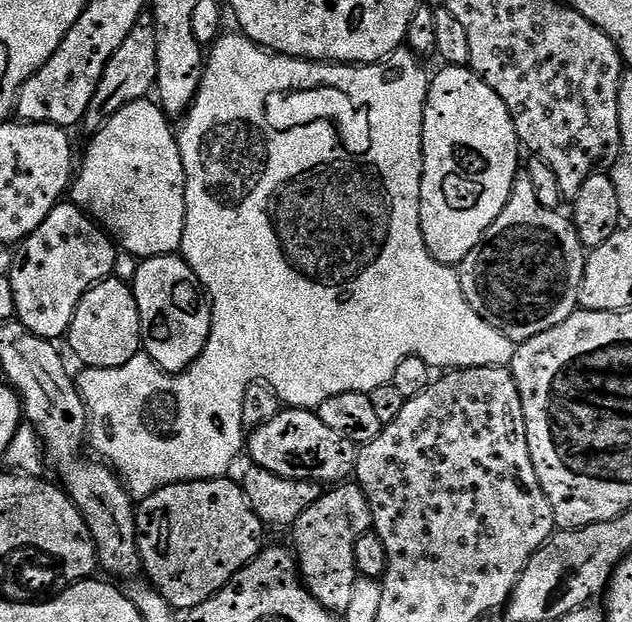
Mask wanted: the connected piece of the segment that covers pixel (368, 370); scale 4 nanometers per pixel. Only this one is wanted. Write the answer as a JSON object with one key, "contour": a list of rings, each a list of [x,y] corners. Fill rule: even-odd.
{"contour":[[[236,34],[236,36],[220,35],[210,49],[209,55],[205,60],[201,86],[195,95],[195,102],[182,121],[183,129],[180,127],[177,132],[179,149],[181,150],[181,162],[185,166],[185,206],[187,207],[187,221],[183,231],[183,246],[181,255],[186,260],[187,265],[195,271],[200,284],[203,285],[203,291],[207,294],[207,299],[211,301],[211,333],[209,342],[205,342],[205,350],[184,372],[164,372],[162,368],[152,362],[150,356],[140,354],[125,362],[125,366],[116,368],[89,368],[84,367],[83,373],[78,373],[77,383],[79,392],[83,395],[83,401],[87,407],[89,417],[89,444],[100,452],[98,455],[110,467],[114,468],[121,477],[126,489],[132,497],[142,498],[161,490],[170,484],[184,484],[194,480],[217,480],[228,475],[231,463],[238,458],[239,452],[245,448],[245,429],[243,419],[241,418],[241,405],[245,402],[245,390],[249,390],[251,384],[260,382],[267,384],[278,394],[280,401],[284,405],[293,408],[306,408],[308,410],[318,409],[325,398],[333,398],[333,394],[345,394],[346,392],[365,392],[370,393],[377,386],[390,384],[393,378],[393,370],[397,370],[397,362],[401,362],[410,356],[421,358],[430,364],[435,370],[454,370],[457,368],[505,368],[515,357],[517,347],[516,341],[510,340],[501,330],[497,330],[465,298],[461,290],[458,271],[450,264],[442,264],[429,254],[425,246],[425,238],[421,234],[421,178],[423,177],[423,111],[427,101],[427,86],[429,83],[429,72],[422,68],[420,57],[416,56],[410,50],[400,50],[387,57],[386,60],[378,64],[336,64],[334,62],[316,62],[314,60],[299,60],[295,56],[281,56],[274,52],[268,52],[259,44],[254,44],[247,36]]]}

